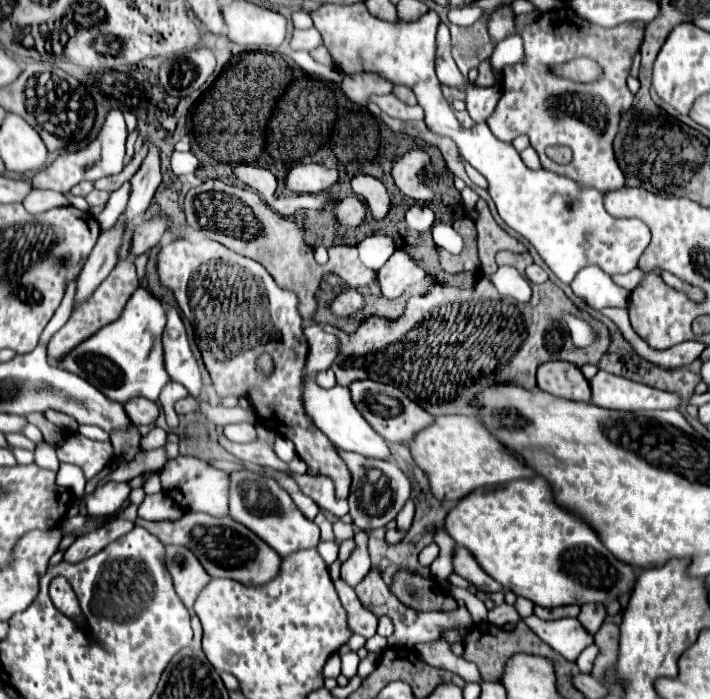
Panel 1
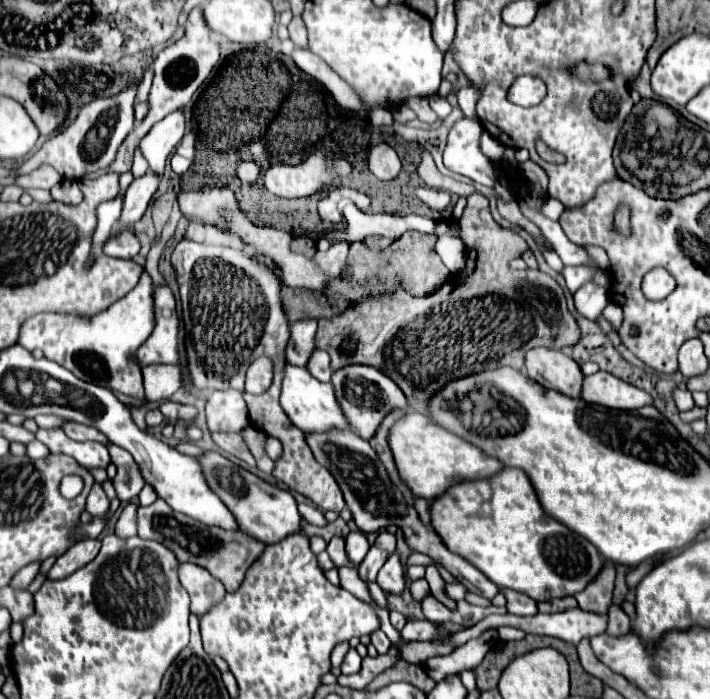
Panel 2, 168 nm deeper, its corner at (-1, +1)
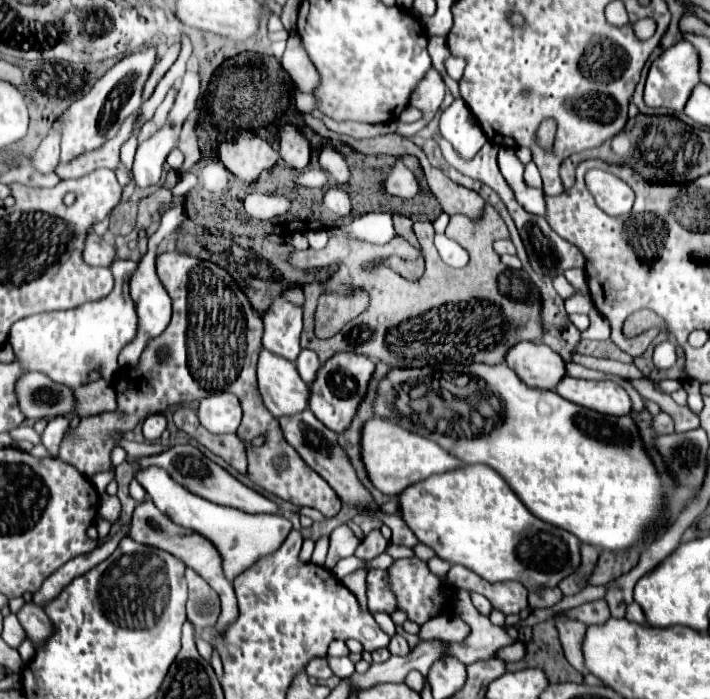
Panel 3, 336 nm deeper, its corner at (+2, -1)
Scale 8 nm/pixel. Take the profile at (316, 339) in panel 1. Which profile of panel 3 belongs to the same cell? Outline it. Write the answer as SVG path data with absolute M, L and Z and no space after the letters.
M282 296L262 314L264 336L262 346L290 362L300 354L300 332L302 332L302 308L290 304Z

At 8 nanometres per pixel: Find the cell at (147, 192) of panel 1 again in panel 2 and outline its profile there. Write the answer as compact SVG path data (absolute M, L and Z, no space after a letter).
M177 110L169 116L165 116L161 122L157 122L151 128L151 132L141 140L139 148L153 174L157 174L157 176L163 174L167 156L177 146L177 142L183 138L183 130L185 130L183 110Z

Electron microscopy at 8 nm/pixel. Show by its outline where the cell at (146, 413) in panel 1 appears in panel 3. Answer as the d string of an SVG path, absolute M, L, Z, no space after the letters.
M162 414L148 416L142 424L142 430L144 430L144 438L148 442L156 442L162 436L162 432L166 430L166 416L162 416Z

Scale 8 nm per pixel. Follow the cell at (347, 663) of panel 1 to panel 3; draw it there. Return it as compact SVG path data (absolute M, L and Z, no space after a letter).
M326 656L326 662L328 662L330 670L334 672L334 676L338 676L338 678L346 678L346 676L354 674L354 664L350 662L350 658L332 658L332 656Z

